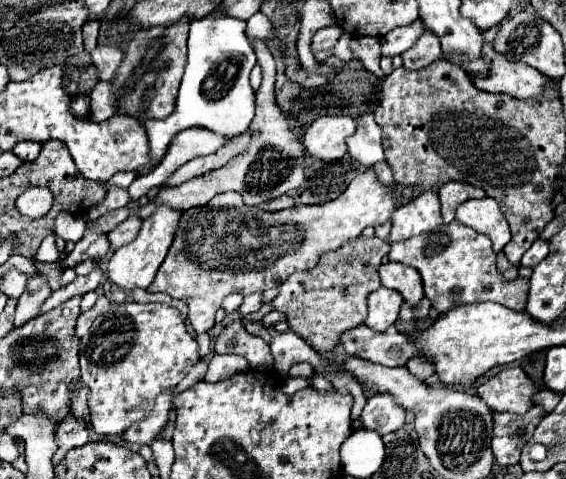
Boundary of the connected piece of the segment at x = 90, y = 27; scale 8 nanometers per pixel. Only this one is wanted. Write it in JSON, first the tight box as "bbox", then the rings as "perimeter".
{"bbox":[83,21,99,51],"perimeter":[[[87,21],[83,25],[83,41],[87,51],[91,51],[97,45],[97,33],[99,33],[99,21]]]}

